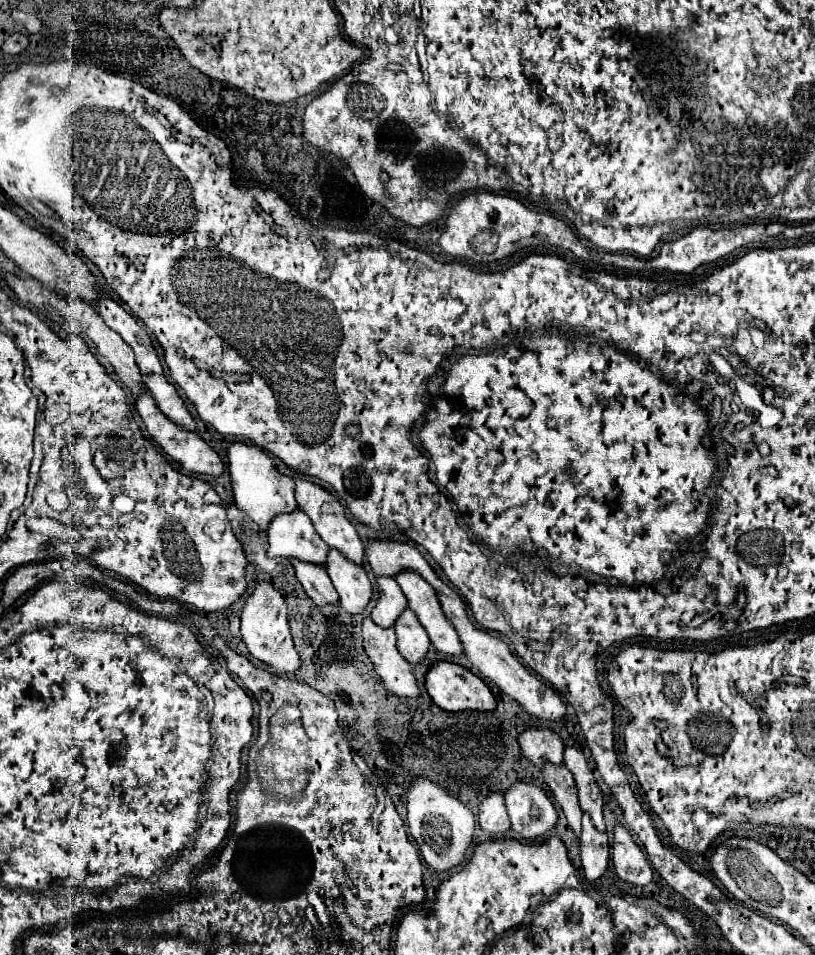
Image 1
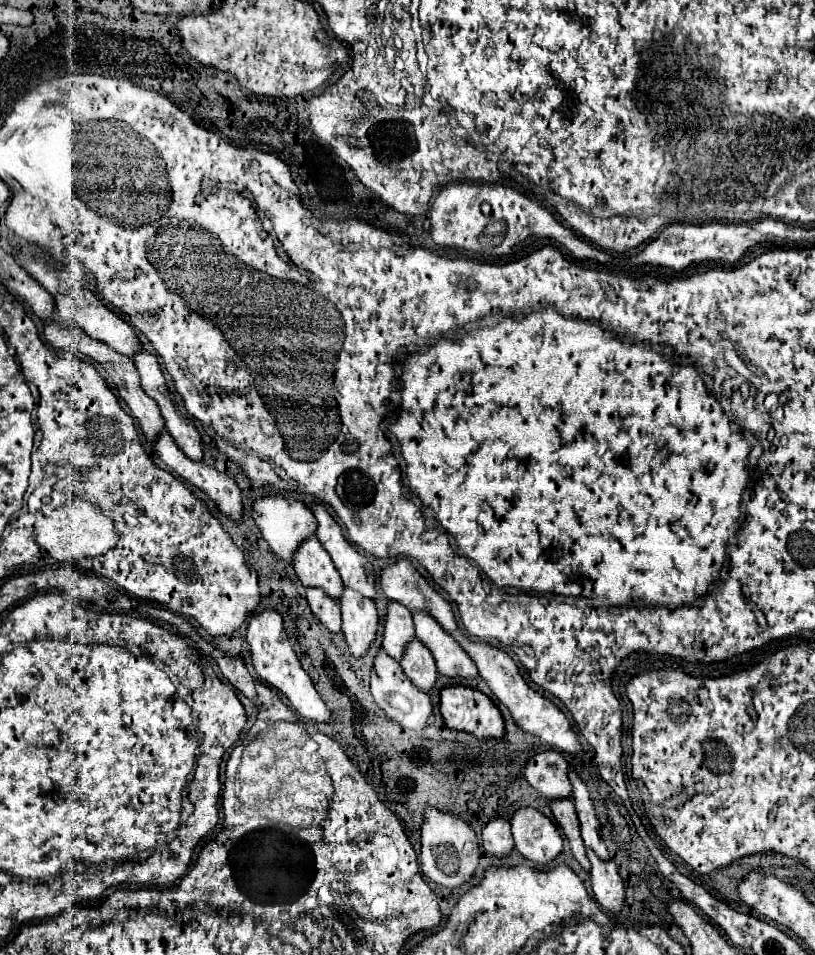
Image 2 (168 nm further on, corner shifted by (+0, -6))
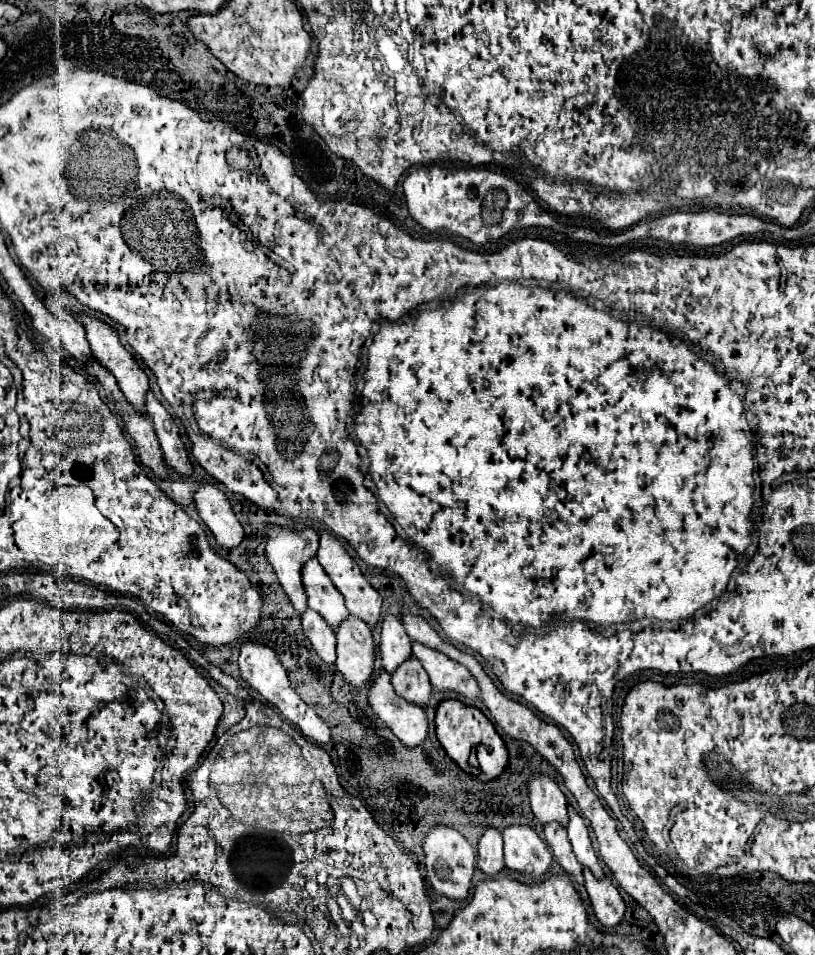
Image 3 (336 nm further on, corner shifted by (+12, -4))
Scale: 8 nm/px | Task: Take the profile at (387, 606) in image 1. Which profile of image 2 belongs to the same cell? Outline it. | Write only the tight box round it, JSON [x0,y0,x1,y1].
[382,602,416,662]

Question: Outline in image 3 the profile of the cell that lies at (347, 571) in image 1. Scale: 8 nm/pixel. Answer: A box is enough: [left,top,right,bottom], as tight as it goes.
[336,614,374,688]

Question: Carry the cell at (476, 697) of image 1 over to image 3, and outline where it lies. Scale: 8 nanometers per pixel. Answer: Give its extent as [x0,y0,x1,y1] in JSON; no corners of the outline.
[434,700,508,780]

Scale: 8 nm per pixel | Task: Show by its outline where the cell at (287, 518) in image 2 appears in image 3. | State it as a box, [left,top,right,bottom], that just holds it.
[266,524,318,614]

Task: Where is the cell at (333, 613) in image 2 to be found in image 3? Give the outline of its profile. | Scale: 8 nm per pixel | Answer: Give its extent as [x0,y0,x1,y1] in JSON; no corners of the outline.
[302,608,336,664]

